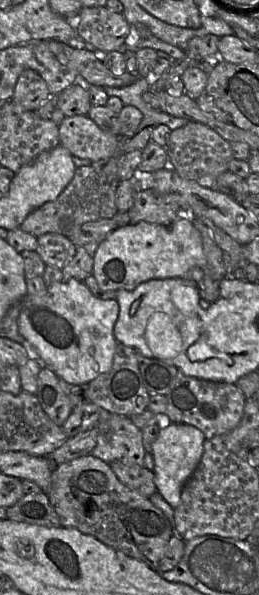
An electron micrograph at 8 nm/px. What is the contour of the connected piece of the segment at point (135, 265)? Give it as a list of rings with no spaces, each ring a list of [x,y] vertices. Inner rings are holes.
[[[178,217],[168,225],[155,223],[139,222],[137,224],[128,224],[117,228],[110,233],[98,246],[93,255],[93,271],[101,291],[132,291],[141,283],[153,279],[182,278],[193,283],[201,294],[201,297],[207,302],[214,302],[219,296],[219,279],[211,278],[211,268],[208,266],[204,254],[202,239],[199,231],[194,227],[192,221]],[[192,268],[201,268],[205,275],[201,281],[195,281],[191,278]]]

